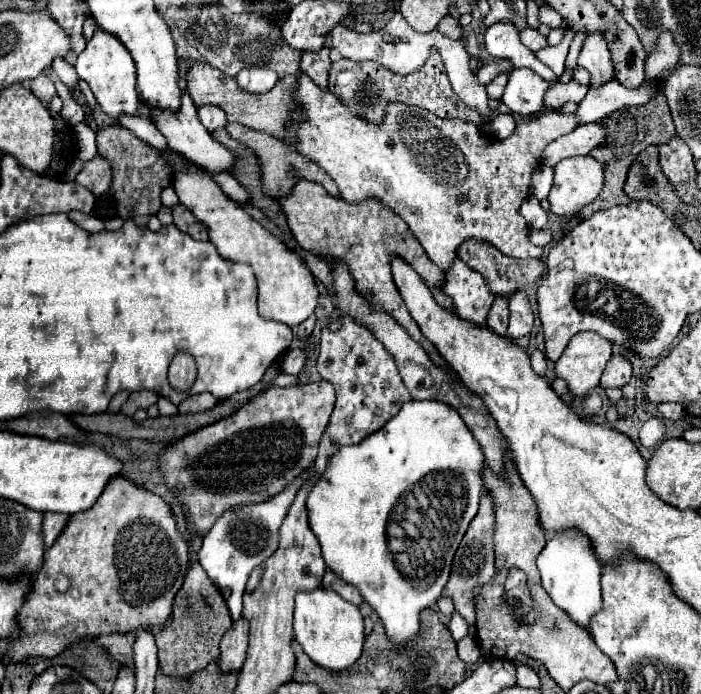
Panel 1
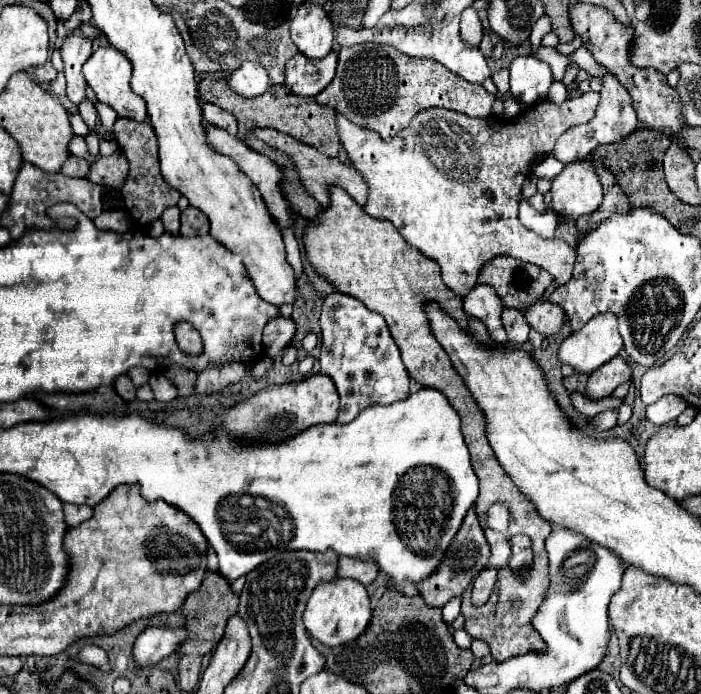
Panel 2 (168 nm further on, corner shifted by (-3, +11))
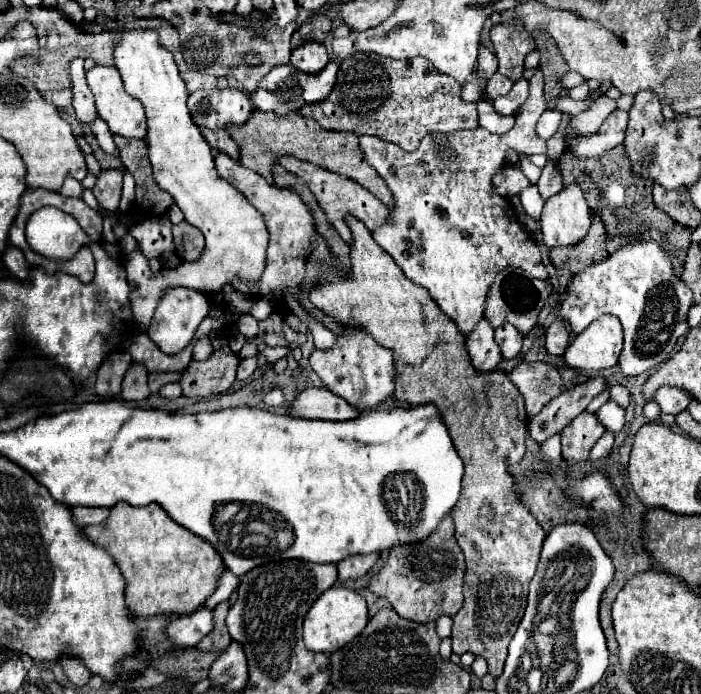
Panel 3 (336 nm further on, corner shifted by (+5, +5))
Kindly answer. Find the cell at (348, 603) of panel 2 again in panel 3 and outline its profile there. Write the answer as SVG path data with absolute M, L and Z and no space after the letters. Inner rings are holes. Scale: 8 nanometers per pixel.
M330 587L320 595L304 619L304 643L316 653L334 653L350 643L368 623L368 607L362 595L348 587Z

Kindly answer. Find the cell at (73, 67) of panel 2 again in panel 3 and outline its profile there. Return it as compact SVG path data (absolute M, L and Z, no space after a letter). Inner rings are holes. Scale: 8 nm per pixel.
M74 59L70 63L70 77L72 77L72 95L74 95L72 107L76 111L76 117L78 117L78 121L90 125L98 117L98 111L96 111L96 103L92 99L92 91L86 83L82 59Z

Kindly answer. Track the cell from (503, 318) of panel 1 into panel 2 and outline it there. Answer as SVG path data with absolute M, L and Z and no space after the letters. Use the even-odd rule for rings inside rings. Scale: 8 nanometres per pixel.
M504 309L502 311L502 325L506 329L510 345L520 345L520 343L528 341L530 327L528 327L520 309Z

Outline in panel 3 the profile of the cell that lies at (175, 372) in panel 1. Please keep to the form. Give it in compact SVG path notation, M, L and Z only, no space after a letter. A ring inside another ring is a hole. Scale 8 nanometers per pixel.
M170 287L168 291L164 291L164 299L160 299L156 313L152 317L150 329L148 329L148 337L158 345L158 349L166 355L176 355L182 349L186 349L190 345L190 341L196 335L196 327L208 317L208 297L200 291L194 289L186 289L186 287Z

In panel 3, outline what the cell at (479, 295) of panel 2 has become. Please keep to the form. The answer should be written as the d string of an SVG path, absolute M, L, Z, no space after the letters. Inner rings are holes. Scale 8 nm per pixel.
M482 319L478 327L466 337L466 349L470 353L472 365L480 371L494 371L502 361L500 347L494 341L494 329L486 319Z

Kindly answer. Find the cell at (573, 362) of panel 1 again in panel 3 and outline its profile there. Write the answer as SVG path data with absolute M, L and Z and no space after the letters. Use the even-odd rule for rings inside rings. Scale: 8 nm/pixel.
M602 315L574 337L564 353L568 367L578 371L610 369L622 351L622 325L614 315Z

